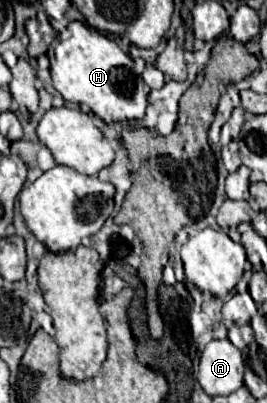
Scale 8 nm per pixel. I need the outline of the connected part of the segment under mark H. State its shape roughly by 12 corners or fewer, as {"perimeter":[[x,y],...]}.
{"perimeter":[[84,22],[47,51],[54,88],[106,124],[142,120],[150,88]]}

